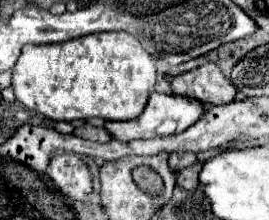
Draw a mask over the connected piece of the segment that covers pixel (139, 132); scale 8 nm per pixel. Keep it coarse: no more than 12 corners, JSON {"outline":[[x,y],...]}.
{"outline":[[152,92],[144,112],[106,122],[114,140],[178,134],[202,116],[202,104]]}

